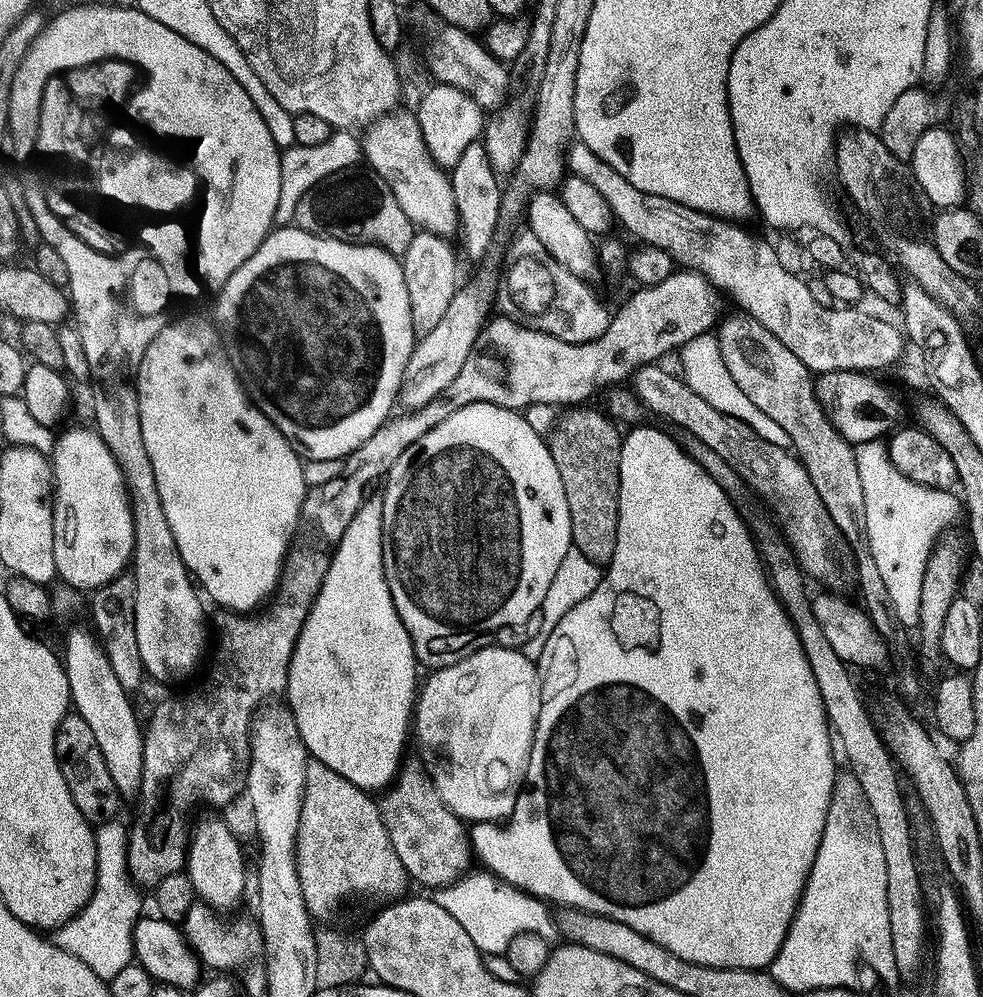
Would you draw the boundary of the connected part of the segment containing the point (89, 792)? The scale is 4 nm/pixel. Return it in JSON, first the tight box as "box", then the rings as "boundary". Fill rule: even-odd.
{"box":[54,714,122,826],"boundary":[[[69,714],[62,718],[62,722],[56,728],[54,738],[54,750],[58,758],[58,766],[61,767],[62,776],[66,780],[67,789],[74,800],[75,806],[82,812],[88,823],[92,826],[104,824],[117,815],[122,797],[110,773],[106,768],[106,761],[102,758],[101,747],[97,745],[93,731],[85,718],[77,714]]]}

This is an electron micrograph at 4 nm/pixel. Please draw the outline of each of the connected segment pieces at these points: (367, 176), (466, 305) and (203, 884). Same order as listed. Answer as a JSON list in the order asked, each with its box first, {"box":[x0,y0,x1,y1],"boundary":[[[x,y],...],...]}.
[{"box":[294,166,414,258],"boundary":[[[364,166],[343,168],[310,186],[310,190],[298,198],[294,224],[315,236],[347,244],[373,244],[397,258],[403,257],[414,235],[414,225],[398,206],[386,182]]]},{"box":[398,258,502,410],"boundary":[[[488,258],[479,265],[480,273],[473,284],[457,287],[454,298],[450,298],[450,306],[446,306],[446,314],[430,330],[430,334],[419,337],[415,341],[408,365],[404,371],[404,380],[400,383],[398,404],[401,409],[411,410],[426,406],[438,394],[442,394],[458,378],[458,370],[466,366],[466,358],[470,358],[480,339],[482,327],[489,315],[488,307],[493,307],[494,293],[497,291],[502,277],[502,264]]]},{"box":[186,820,244,910],"boundary":[[[204,820],[197,828],[195,825],[191,829],[186,871],[197,897],[213,910],[232,908],[244,896],[244,852],[240,849],[235,834],[220,820]]]}]

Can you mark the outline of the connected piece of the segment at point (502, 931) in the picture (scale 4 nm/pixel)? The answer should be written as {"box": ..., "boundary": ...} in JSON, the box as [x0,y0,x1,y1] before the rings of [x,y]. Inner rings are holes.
{"box":[434,871,559,954],"boundary":[[[479,871],[445,885],[435,893],[434,899],[462,925],[483,954],[505,953],[510,941],[517,939],[524,931],[538,936],[536,938],[542,942],[552,942],[552,939],[559,937],[555,917],[551,909],[549,912],[549,905],[545,901],[497,879],[487,871]]]}

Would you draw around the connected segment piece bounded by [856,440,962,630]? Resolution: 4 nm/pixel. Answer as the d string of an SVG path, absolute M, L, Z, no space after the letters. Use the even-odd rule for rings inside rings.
M871 440L856 448L858 477L862 480L862 493L866 502L866 534L869 536L869 548L872 551L874 565L882 574L887 593L893 603L894 613L897 614L898 624L907 630L915 629L918 618L918 606L922 598L922 578L926 570L926 562L930 558L942 534L956 519L961 519L962 504L959 499L952 497L951 491L942 488L931 488L925 484L906 478L888 461L887 447L880 440Z

